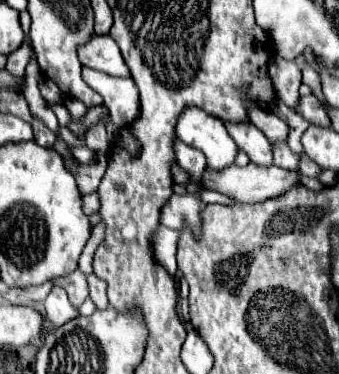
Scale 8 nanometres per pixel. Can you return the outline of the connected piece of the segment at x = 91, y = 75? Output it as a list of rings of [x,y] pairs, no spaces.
[[[89,67],[83,69],[83,77],[91,85],[91,89],[95,89],[103,97],[105,107],[109,109],[111,121],[115,125],[123,127],[123,125],[131,125],[135,121],[141,107],[139,107],[137,85],[131,77],[117,79],[117,77],[109,77],[105,73],[93,71]]]

